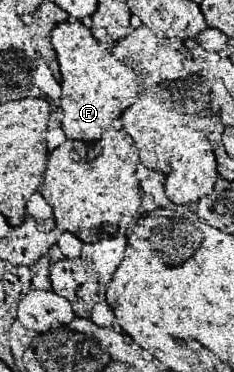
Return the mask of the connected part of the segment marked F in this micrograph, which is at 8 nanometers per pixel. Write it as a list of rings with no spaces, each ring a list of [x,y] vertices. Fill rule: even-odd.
[[[75,19],[57,23],[51,29],[51,45],[57,51],[63,75],[61,127],[69,139],[99,141],[105,129],[111,127],[113,119],[119,119],[121,113],[137,101],[137,77],[133,69],[129,69],[125,63],[119,63],[113,57],[105,55],[99,49],[99,41],[91,35],[91,31]]]

